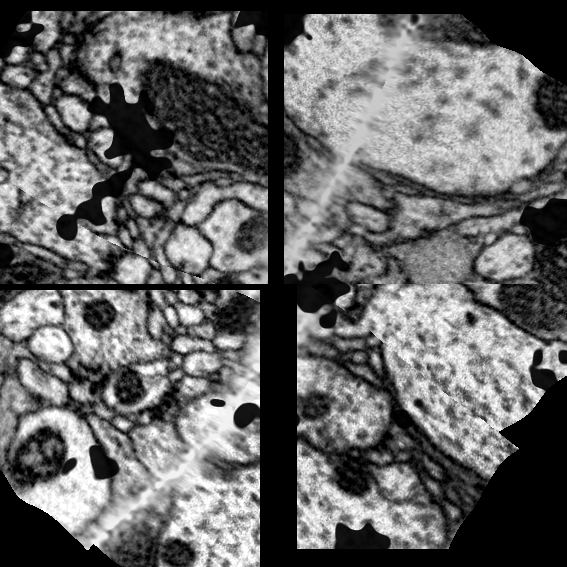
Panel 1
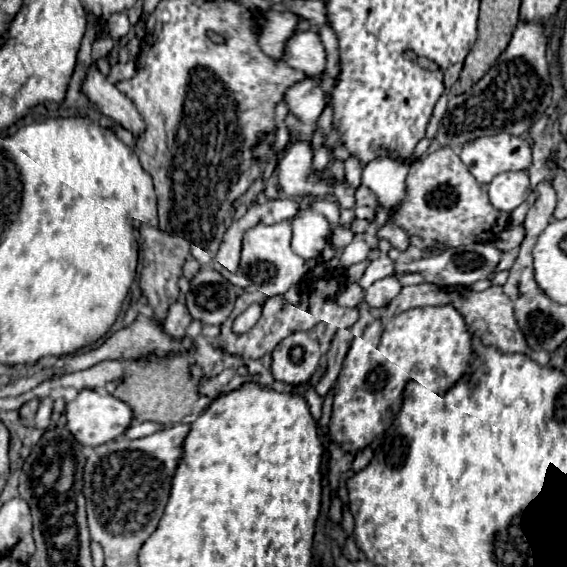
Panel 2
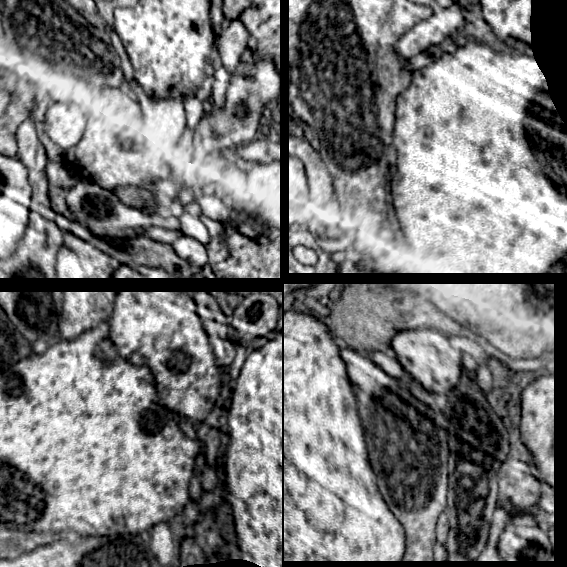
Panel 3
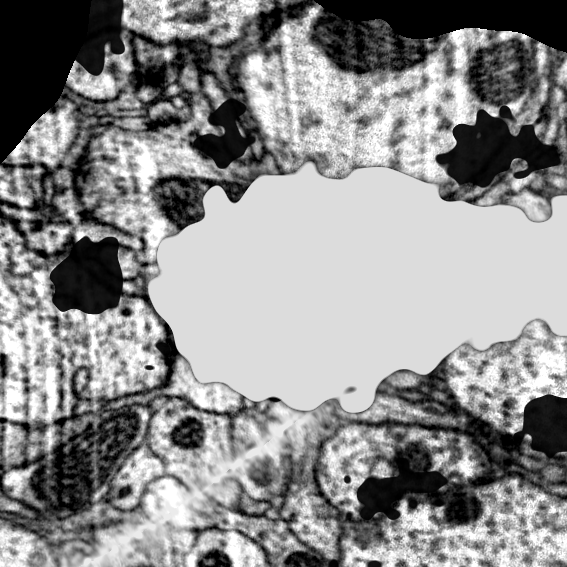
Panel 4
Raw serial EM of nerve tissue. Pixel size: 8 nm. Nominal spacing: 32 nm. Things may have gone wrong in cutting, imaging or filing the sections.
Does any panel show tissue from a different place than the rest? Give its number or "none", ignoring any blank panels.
none

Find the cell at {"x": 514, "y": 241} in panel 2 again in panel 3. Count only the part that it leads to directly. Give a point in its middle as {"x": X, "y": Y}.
{"x": 57, "y": 171}

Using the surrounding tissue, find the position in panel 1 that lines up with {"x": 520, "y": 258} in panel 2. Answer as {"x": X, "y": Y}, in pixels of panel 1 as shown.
{"x": 96, "y": 419}

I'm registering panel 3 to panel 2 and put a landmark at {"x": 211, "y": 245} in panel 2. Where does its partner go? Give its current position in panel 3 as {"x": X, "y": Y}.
{"x": 335, "y": 164}

